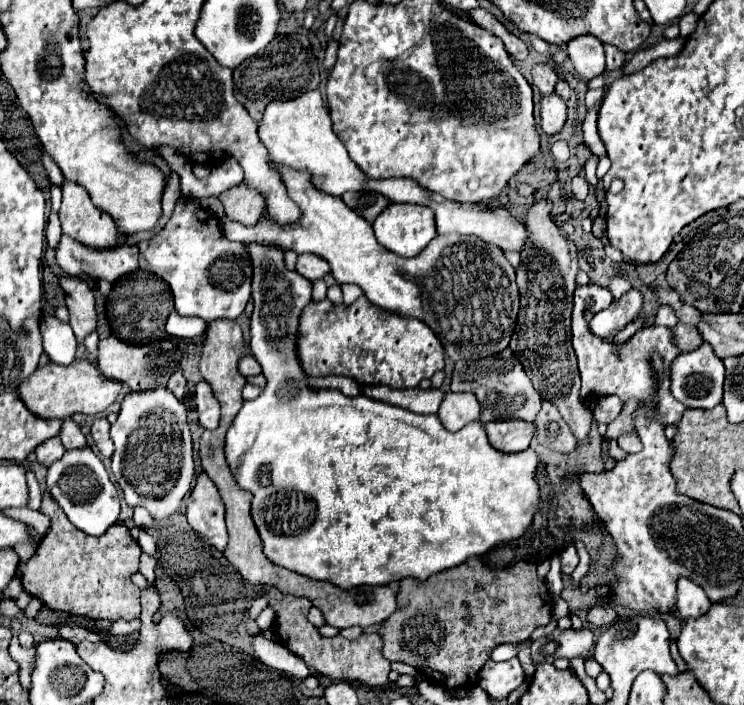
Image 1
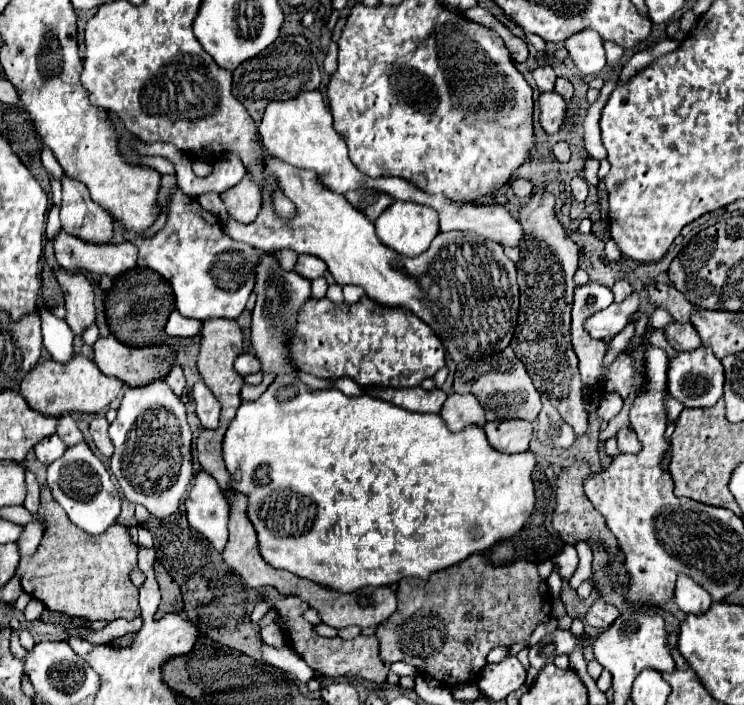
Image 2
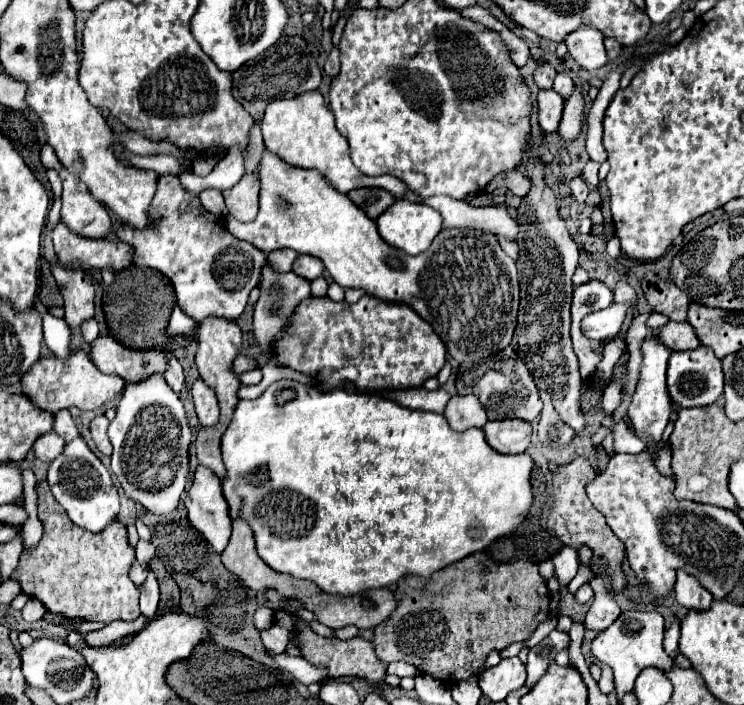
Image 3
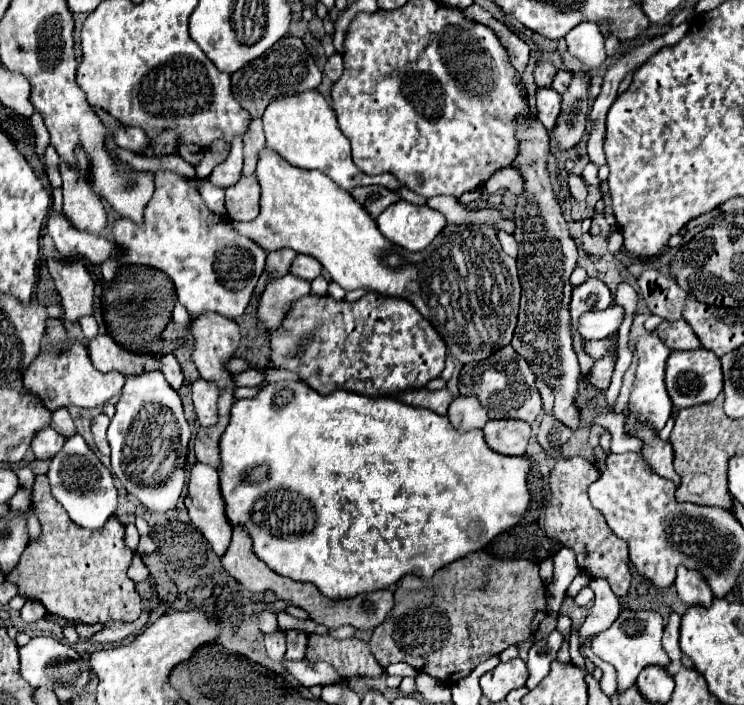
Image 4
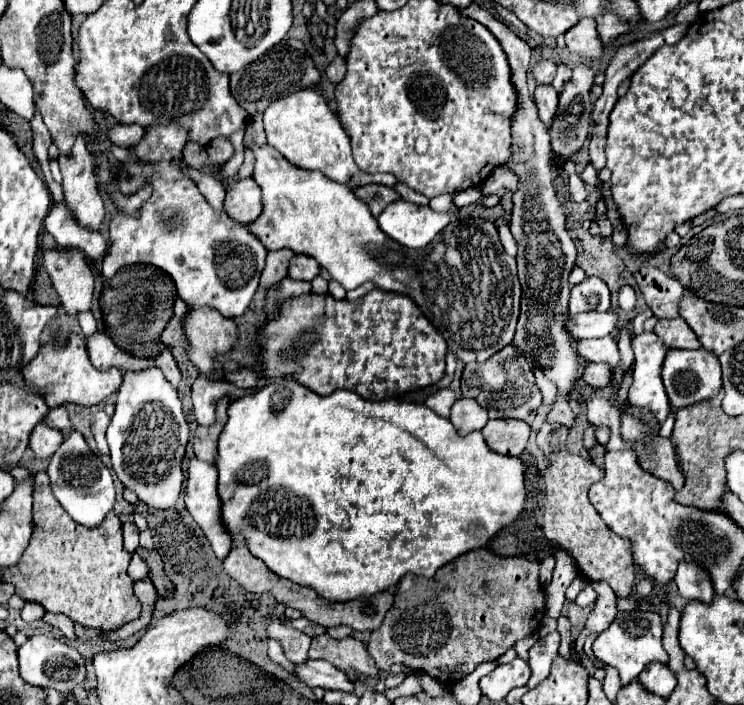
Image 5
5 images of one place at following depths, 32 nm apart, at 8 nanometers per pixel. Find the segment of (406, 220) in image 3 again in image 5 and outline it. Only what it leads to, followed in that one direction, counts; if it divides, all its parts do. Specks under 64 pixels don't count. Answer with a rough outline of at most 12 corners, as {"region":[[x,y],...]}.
{"region":[[406,200],[380,216],[382,232],[406,248],[424,248],[448,214]]}

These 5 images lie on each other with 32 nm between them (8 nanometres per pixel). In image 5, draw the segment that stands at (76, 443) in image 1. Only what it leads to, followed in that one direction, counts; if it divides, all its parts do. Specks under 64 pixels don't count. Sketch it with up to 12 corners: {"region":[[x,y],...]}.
{"region":[[64,406],[52,408],[46,424],[70,434],[74,430]]}

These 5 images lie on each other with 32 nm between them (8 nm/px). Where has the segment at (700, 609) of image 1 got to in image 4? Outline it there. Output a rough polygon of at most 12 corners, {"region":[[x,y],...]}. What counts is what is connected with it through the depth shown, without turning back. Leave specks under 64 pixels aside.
{"region":[[678,568],[674,586],[686,606],[708,608],[712,592],[686,568]]}

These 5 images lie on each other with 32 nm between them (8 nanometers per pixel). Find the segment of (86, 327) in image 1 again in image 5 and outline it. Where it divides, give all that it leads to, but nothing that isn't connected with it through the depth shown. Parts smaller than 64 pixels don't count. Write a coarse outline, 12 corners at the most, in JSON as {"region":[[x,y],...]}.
{"region":[[44,252],[68,316],[90,312],[94,276],[82,252]]}

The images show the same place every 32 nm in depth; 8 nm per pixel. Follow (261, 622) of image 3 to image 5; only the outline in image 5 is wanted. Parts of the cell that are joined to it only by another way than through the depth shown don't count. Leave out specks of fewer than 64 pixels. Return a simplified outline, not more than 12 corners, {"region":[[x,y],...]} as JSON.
{"region":[[266,618],[268,636],[278,638],[290,662],[308,660],[310,636]]}

